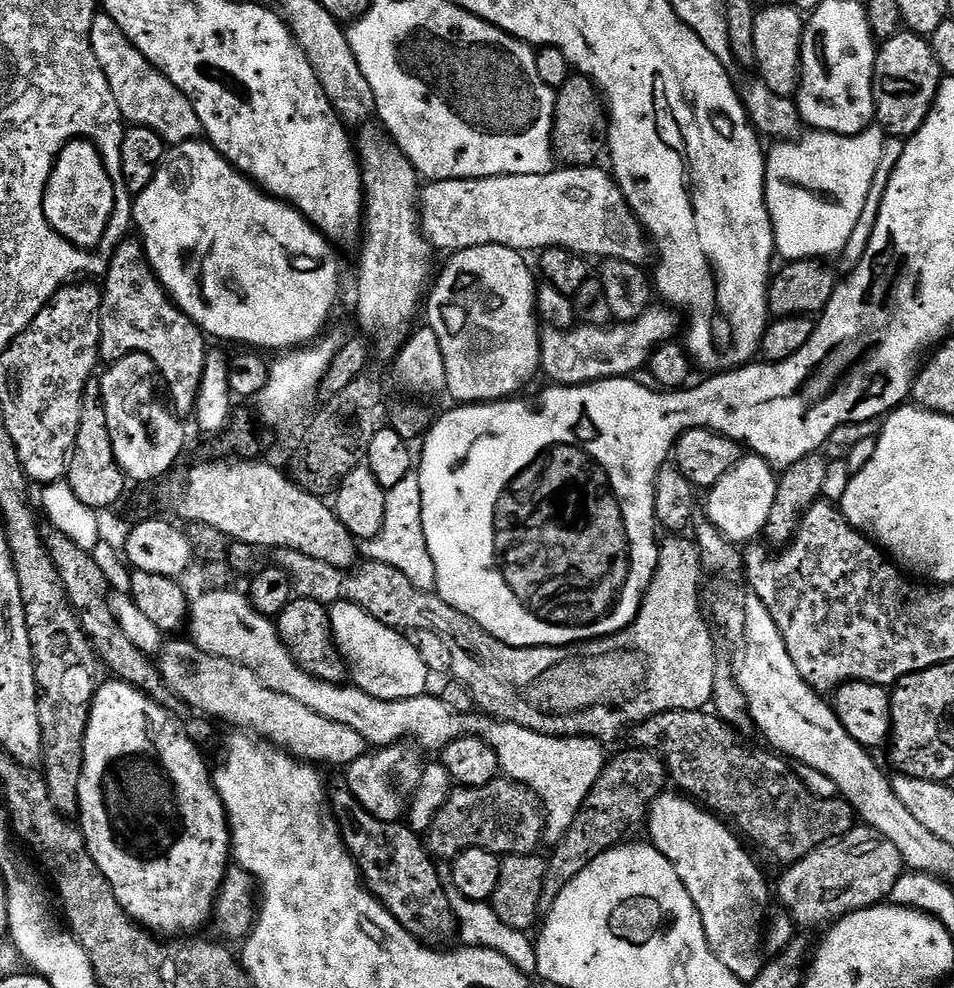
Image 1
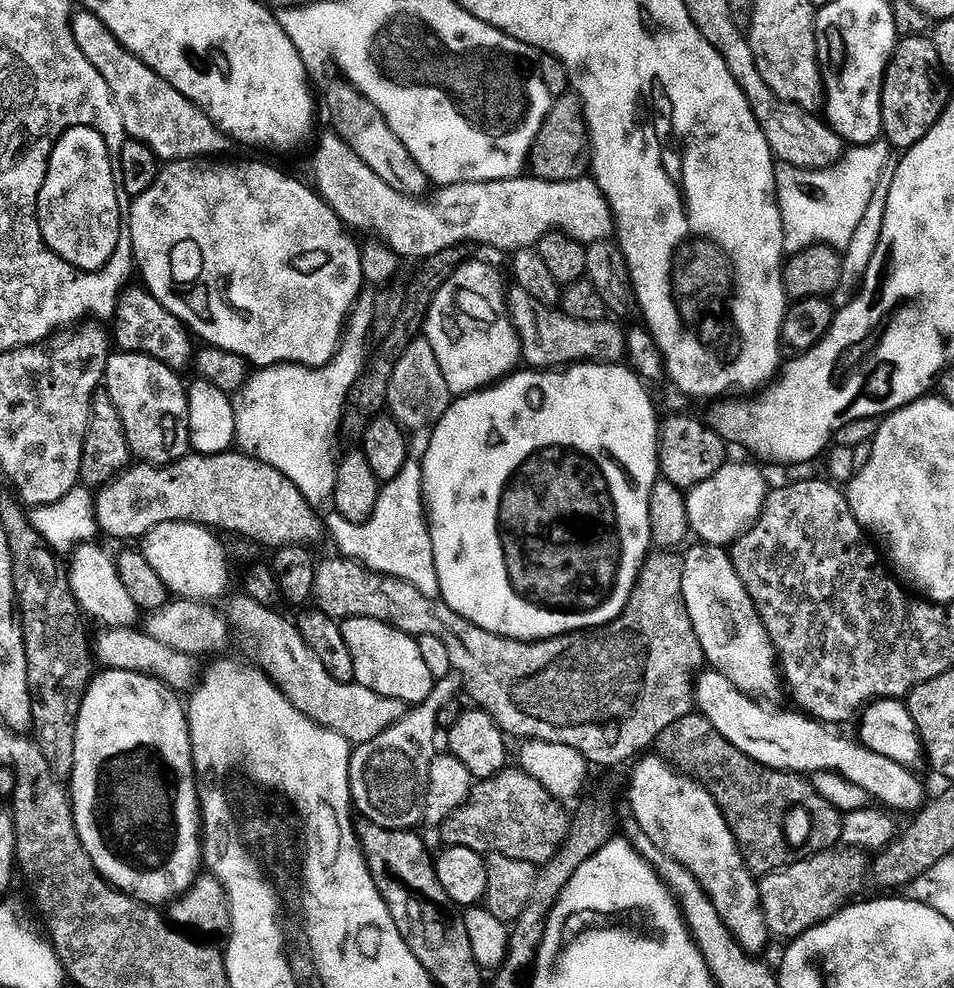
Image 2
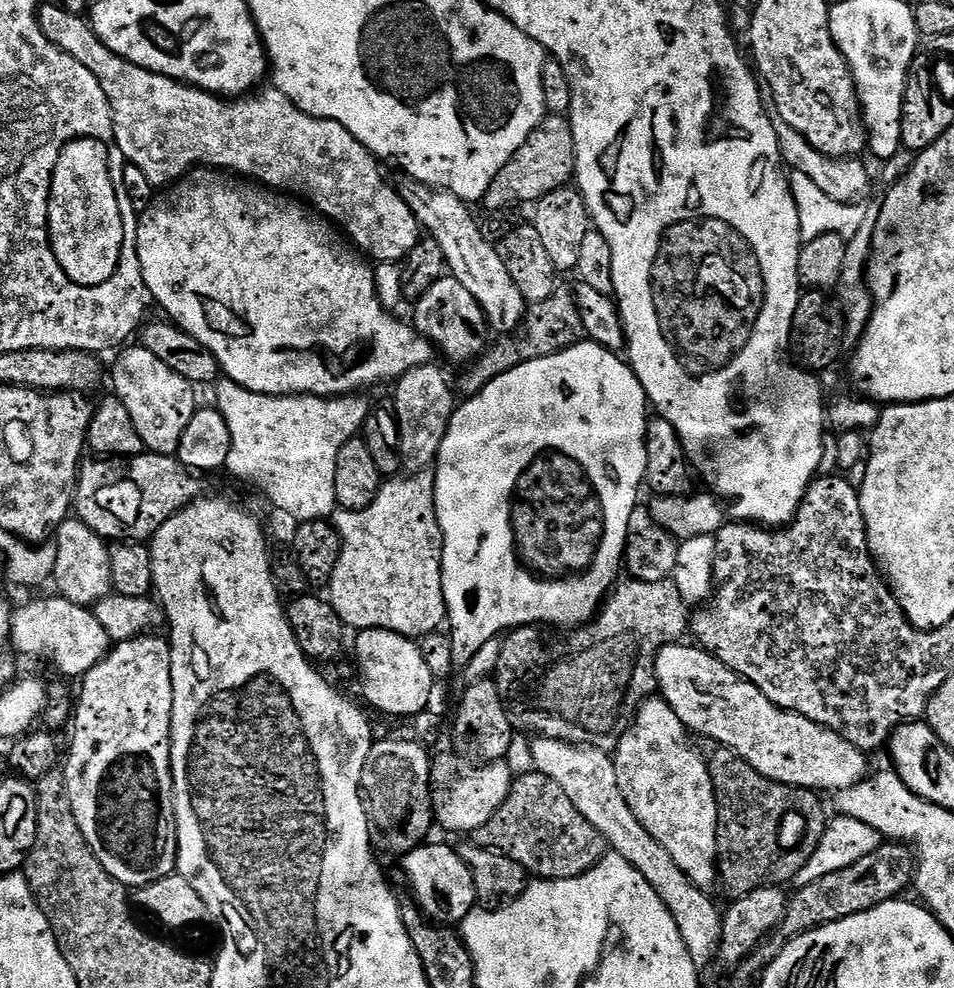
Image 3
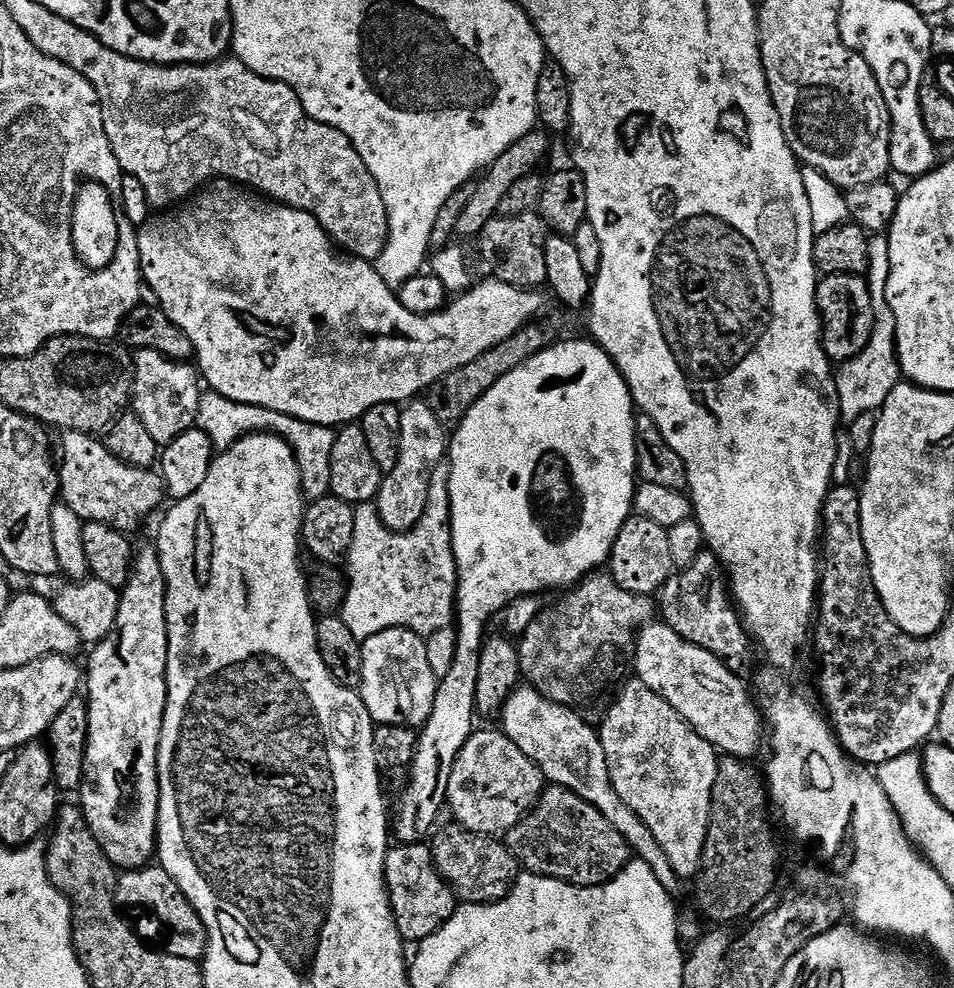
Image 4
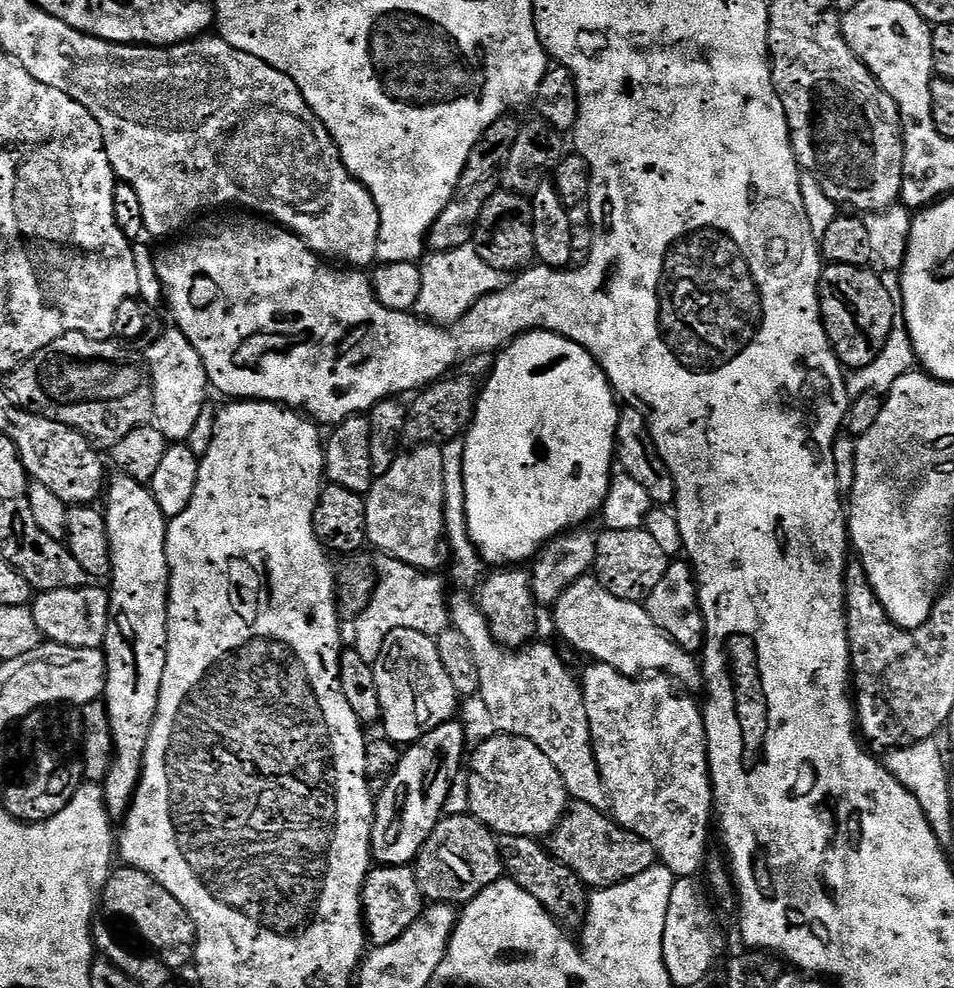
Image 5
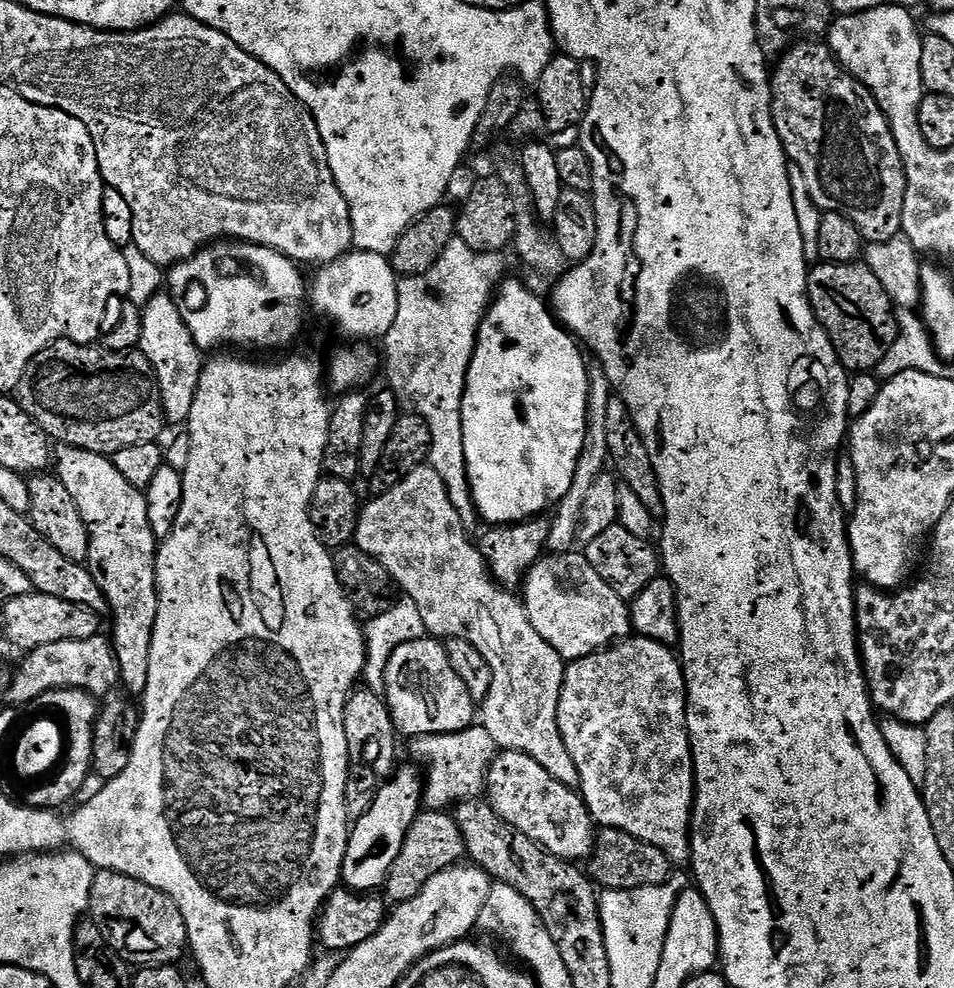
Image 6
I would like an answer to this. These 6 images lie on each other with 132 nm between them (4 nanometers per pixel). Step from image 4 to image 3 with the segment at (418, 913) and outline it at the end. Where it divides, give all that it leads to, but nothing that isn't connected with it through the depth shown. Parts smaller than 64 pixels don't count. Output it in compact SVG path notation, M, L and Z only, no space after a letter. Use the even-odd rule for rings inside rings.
M448 842L417 843L409 847L404 856L404 876L408 879L411 899L431 923L441 926L459 926L477 907L476 883L470 866L463 855L448 845Z

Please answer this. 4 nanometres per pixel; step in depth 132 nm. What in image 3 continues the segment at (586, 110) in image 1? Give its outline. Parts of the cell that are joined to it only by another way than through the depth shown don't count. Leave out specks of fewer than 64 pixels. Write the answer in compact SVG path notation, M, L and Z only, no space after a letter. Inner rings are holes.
M545 115L540 125L533 130L530 138L518 146L518 150L498 170L494 182L486 190L482 201L492 212L500 212L503 208L512 208L521 200L528 206L535 205L550 190L569 187L573 183L576 174L576 147L574 146L574 134L572 133L572 121L568 116Z

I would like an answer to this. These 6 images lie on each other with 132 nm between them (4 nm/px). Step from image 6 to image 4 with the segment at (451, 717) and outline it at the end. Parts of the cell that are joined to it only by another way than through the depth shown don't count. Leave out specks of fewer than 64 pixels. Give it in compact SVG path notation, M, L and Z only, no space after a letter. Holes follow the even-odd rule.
M405 628L382 630L382 634L374 634L374 638L361 643L362 674L358 691L364 700L366 710L377 725L404 725L416 730L430 718L430 710L434 706L438 672L432 669L432 660L428 657L428 648L424 644L427 644L425 637Z

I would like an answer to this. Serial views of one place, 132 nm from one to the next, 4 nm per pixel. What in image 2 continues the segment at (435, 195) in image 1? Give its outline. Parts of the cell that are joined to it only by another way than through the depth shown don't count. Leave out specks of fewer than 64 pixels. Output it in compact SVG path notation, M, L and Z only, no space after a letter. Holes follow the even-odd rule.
M335 131L328 133L320 140L316 153L312 156L312 180L316 192L321 199L331 206L338 218L349 229L357 228L360 232L373 232L381 245L387 246L397 257L409 256L412 262L419 262L430 254L438 254L438 250L469 246L468 244L485 244L488 248L497 248L500 252L511 254L520 248L531 248L539 245L547 232L557 230L572 236L579 244L585 246L607 240L613 235L612 211L596 181L591 178L574 182L546 182L535 178L517 178L514 180L483 180L477 184L450 184L439 189L440 197L436 205L430 205L405 196L403 192L394 190L350 150L350 146Z

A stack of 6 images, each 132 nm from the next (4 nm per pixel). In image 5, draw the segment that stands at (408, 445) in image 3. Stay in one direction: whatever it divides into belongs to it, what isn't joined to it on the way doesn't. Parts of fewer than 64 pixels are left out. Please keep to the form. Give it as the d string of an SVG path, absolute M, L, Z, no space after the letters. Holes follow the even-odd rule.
M422 444L409 447L407 450L401 451L397 455L394 466L390 466L390 470L386 470L386 474L373 479L372 488L366 493L364 505L366 506L366 530L368 531L367 543L369 545L373 544L377 548L375 550L377 553L392 556L396 560L401 560L414 568L436 570L436 567L440 564L440 548L442 552L442 545L446 540L446 533L444 531L444 449L439 444Z

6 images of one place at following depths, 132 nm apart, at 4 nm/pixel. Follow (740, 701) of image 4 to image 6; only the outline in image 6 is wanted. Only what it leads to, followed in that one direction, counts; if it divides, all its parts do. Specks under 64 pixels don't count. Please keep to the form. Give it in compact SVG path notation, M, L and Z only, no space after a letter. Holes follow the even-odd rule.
M579 551L545 555L523 583L522 599L530 622L566 662L581 660L633 635L632 617L625 597L609 586Z

